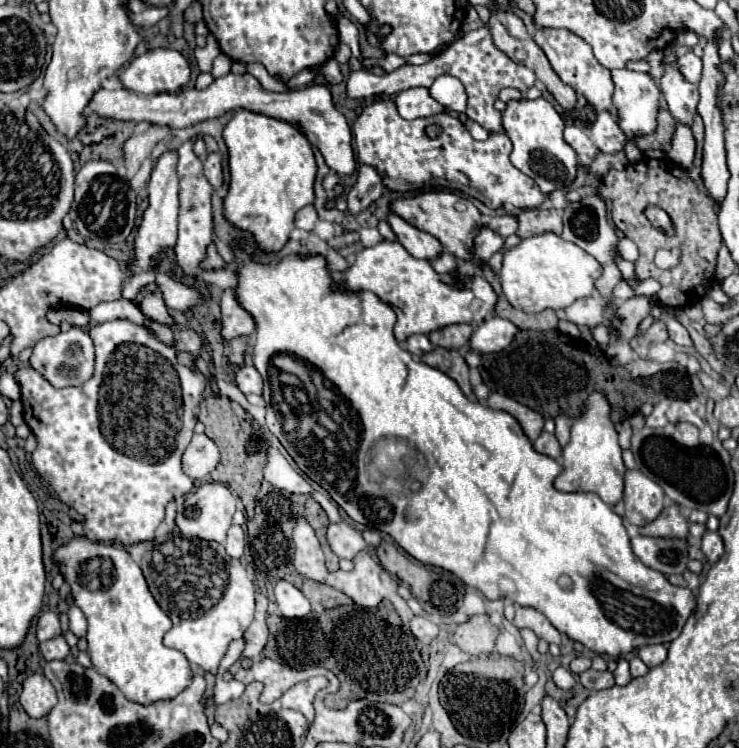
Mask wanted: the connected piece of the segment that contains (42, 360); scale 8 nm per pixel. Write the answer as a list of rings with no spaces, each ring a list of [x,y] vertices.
[[[71,328],[69,332],[59,332],[57,336],[47,336],[39,340],[33,348],[31,354],[31,366],[43,374],[55,388],[65,388],[65,386],[81,386],[93,376],[93,342],[83,328]]]

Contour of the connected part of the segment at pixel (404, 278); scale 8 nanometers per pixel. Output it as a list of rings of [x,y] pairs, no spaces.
[[[383,240],[371,248],[363,248],[355,262],[341,272],[337,290],[361,292],[369,290],[379,300],[389,304],[397,312],[395,338],[405,342],[411,334],[429,334],[437,328],[461,324],[461,322],[483,322],[497,304],[497,294],[483,276],[473,276],[471,286],[459,286],[453,280],[441,282],[441,276],[433,270],[429,260],[413,258],[399,242]]]

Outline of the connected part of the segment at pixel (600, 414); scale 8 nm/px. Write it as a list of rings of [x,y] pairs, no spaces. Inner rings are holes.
[[[593,392],[571,424],[571,438],[563,448],[563,472],[555,478],[553,486],[559,492],[595,492],[613,506],[623,498],[623,476],[625,466],[617,444],[617,430],[611,422],[611,404],[603,392]]]

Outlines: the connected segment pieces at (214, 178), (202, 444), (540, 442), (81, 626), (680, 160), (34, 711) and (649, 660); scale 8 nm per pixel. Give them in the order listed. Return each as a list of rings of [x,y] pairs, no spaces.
[[[207,154],[203,158],[203,172],[213,188],[219,188],[223,184],[223,168],[219,154]]]
[[[195,434],[183,454],[183,472],[193,480],[207,480],[219,464],[219,448],[205,434]]]
[[[541,432],[539,438],[533,442],[533,448],[535,448],[537,452],[545,454],[545,456],[555,458],[555,460],[561,458],[561,446],[559,446],[557,438],[555,438],[553,434],[549,434],[549,432]]]
[[[69,598],[69,624],[71,624],[71,630],[73,630],[73,634],[77,638],[85,636],[85,632],[87,632],[87,620],[85,620],[83,612],[77,608],[73,598]]]
[[[677,124],[675,134],[671,138],[671,146],[667,150],[667,158],[671,158],[683,168],[691,168],[693,156],[695,156],[695,140],[691,128],[687,124]]]
[[[31,674],[23,682],[21,692],[21,706],[31,718],[43,718],[51,712],[51,708],[57,704],[55,688],[43,674]]]
[[[649,644],[639,650],[639,658],[649,666],[659,666],[667,658],[667,648],[663,644]]]

